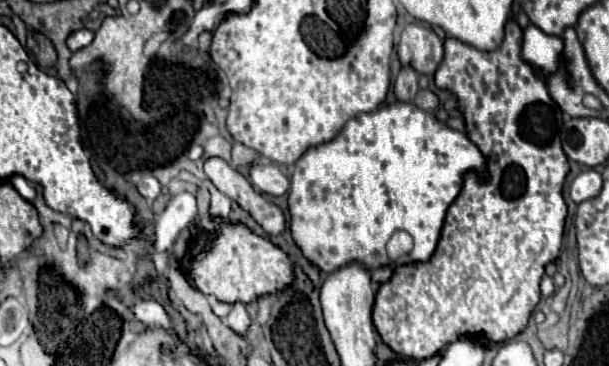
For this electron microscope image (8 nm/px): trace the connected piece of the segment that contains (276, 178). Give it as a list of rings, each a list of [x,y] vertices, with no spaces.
[[[252,164],[248,170],[248,180],[258,192],[270,196],[282,196],[290,186],[288,178],[276,164]]]

